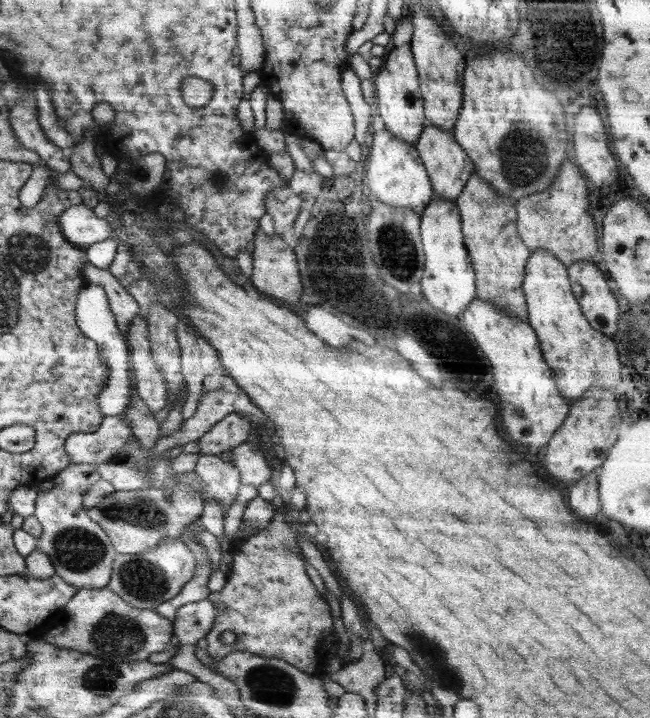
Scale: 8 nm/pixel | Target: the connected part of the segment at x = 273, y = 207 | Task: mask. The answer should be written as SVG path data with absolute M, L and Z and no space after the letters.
M283 183L271 190L264 199L267 213L274 220L275 232L284 237L285 232L294 224L302 204L301 198Z

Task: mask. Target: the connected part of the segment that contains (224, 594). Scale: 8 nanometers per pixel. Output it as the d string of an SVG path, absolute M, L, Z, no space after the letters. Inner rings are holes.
M276 511L268 528L233 541L232 566L224 588L209 594L214 604L225 604L224 609L216 609L213 627L205 637L209 644L206 651L213 660L222 660L232 651L245 650L264 658L280 658L312 676L322 669L326 658L320 641L323 632L333 628L331 608L310 582L296 540L286 518ZM226 630L236 634L234 644L221 642L220 636Z

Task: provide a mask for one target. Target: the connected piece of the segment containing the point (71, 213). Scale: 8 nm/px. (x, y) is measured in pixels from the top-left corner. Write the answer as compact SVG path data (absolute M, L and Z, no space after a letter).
M85 205L72 206L60 215L60 228L70 243L86 248L89 244L102 242L110 237L112 229L104 218L98 218Z

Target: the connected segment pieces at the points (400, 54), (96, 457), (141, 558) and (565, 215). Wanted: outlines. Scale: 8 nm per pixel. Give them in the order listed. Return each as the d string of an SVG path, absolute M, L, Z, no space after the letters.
M406 43L394 47L386 55L382 70L378 72L375 82L375 113L379 114L384 122L388 134L396 135L402 142L415 144L420 138L423 126L428 124L424 114L424 103L419 87L419 74L411 46Z
M120 415L104 417L96 432L71 434L64 445L71 462L95 465L111 462L125 444L135 440L131 426L125 422Z
M164 537L152 550L149 550L145 553L138 553L138 554L119 554L114 559L113 567L112 567L112 574L110 580L106 587L110 590L116 592L116 594L120 595L120 598L124 599L124 602L127 602L130 606L134 608L138 608L140 610L157 610L158 607L166 601L173 599L180 591L181 588L194 576L195 574L195 566L196 561L192 551L181 541L179 538L172 538L172 537Z
M567 160L560 165L556 178L552 184L543 191L519 199L516 203L517 210L517 234L524 241L528 250L546 249L550 254L555 254L566 266L574 261L597 261L598 236L594 220L588 211L588 190L586 181L582 178L582 172L576 163Z

